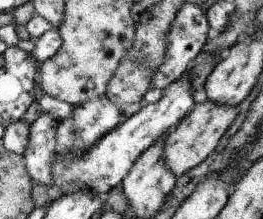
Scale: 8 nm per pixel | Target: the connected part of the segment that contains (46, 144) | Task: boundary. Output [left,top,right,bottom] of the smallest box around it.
[21,114,58,186]

